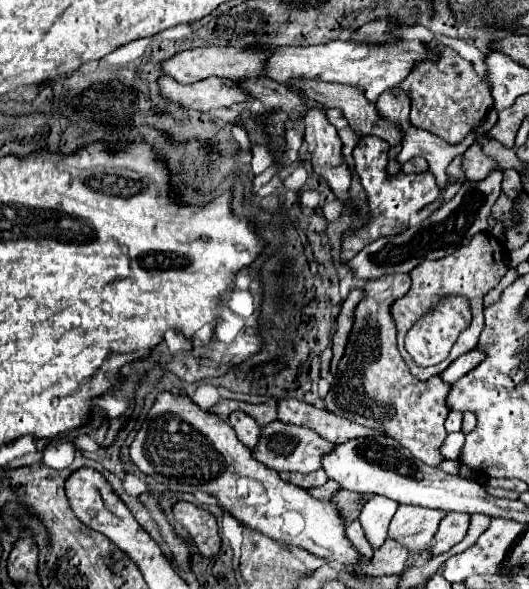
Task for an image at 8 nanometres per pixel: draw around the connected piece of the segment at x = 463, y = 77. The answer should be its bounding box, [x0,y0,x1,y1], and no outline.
[399,40,493,144]

